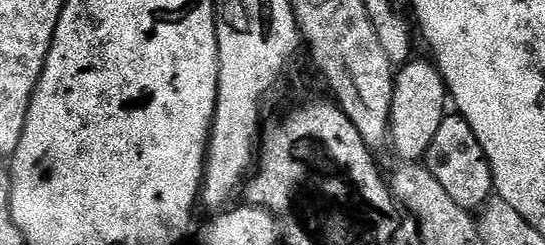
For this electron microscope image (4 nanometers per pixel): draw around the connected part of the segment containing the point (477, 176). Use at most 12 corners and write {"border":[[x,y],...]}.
{"border":[[446,114],[423,163],[473,213],[494,194],[491,165],[461,115]]}

